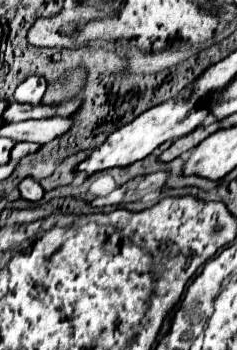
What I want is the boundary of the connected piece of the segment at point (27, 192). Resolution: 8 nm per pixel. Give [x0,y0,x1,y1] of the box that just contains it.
[19,180,45,203]

